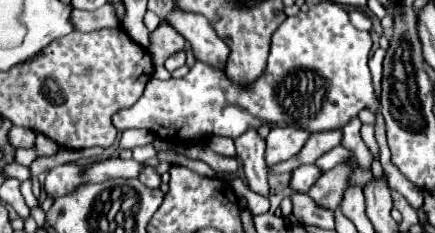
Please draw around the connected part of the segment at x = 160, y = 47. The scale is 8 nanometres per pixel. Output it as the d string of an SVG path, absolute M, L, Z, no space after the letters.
M162 23L160 29L150 33L150 47L148 53L152 55L154 65L164 65L164 61L176 53L184 49L184 37L174 31L168 23Z

